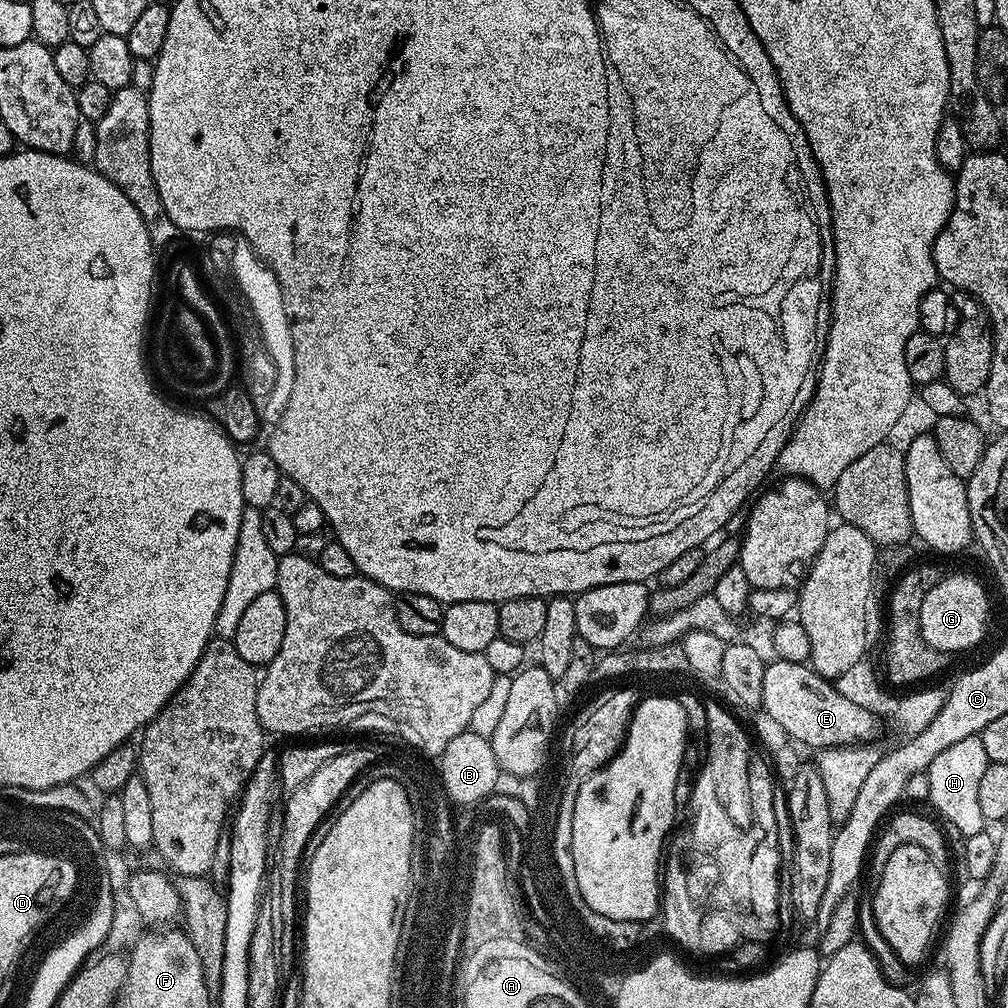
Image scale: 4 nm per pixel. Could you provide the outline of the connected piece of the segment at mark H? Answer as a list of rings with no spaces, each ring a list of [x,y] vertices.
[[[971,736],[947,750],[942,750],[928,767],[929,803],[933,804],[953,828],[962,834],[961,837],[967,838],[985,831],[986,822],[982,818],[982,810],[978,803],[978,787],[983,772],[990,763],[980,736]]]

